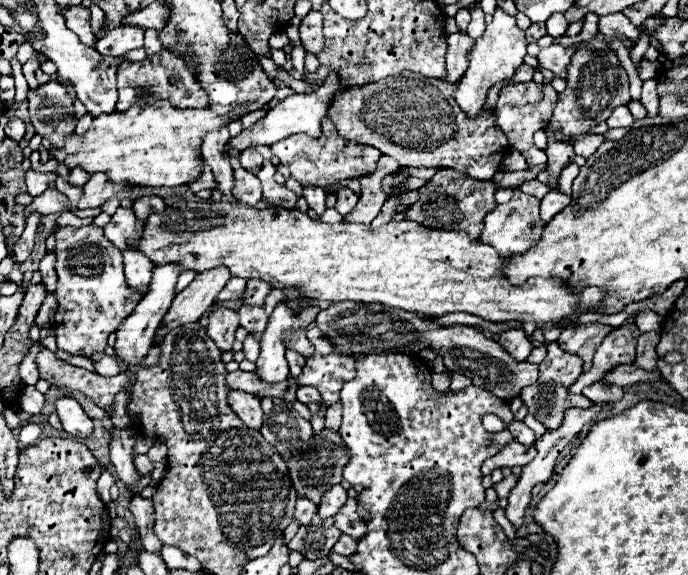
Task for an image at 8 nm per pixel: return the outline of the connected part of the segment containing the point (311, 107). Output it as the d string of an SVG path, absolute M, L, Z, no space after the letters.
M333 72L333 74L329 74L329 78L317 90L313 90L309 94L291 94L285 100L277 102L275 106L269 108L269 112L267 112L267 116L263 120L255 122L251 128L245 128L239 136L231 138L229 146L239 150L239 152L243 152L243 150L247 150L251 146L271 146L271 144L275 144L275 142L279 142L279 140L283 140L287 136L299 134L299 132L305 132L305 134L309 134L313 138L319 138L321 120L327 116L327 110L331 106L333 94L337 90L343 90L337 80L339 80L339 76Z

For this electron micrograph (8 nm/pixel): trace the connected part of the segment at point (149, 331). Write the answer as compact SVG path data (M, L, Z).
M175 264L155 266L153 268L153 282L151 282L149 292L135 306L135 310L127 316L127 320L123 320L123 324L119 326L119 330L117 330L117 344L115 344L115 356L123 364L123 370L139 366L141 360L147 356L147 352L149 352L149 348L153 344L155 330L159 328L165 312L171 306L171 300L175 298L175 282L177 282L177 276L179 276L179 268Z

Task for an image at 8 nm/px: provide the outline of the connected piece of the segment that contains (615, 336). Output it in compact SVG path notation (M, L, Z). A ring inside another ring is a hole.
M625 322L621 328L613 330L597 348L593 358L593 368L589 372L583 372L579 380L569 388L569 392L581 394L581 390L587 384L601 380L607 372L611 372L611 368L619 364L633 364L637 358L635 346L637 346L639 334L641 332L633 322Z

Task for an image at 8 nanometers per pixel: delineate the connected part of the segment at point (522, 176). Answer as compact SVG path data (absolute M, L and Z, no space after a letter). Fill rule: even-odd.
M541 164L537 168L529 168L529 170L523 170L523 172L505 172L505 170L499 170L493 180L495 180L495 186L497 188L519 188L519 184L531 180L531 178L537 178L537 174L547 168L547 164Z

